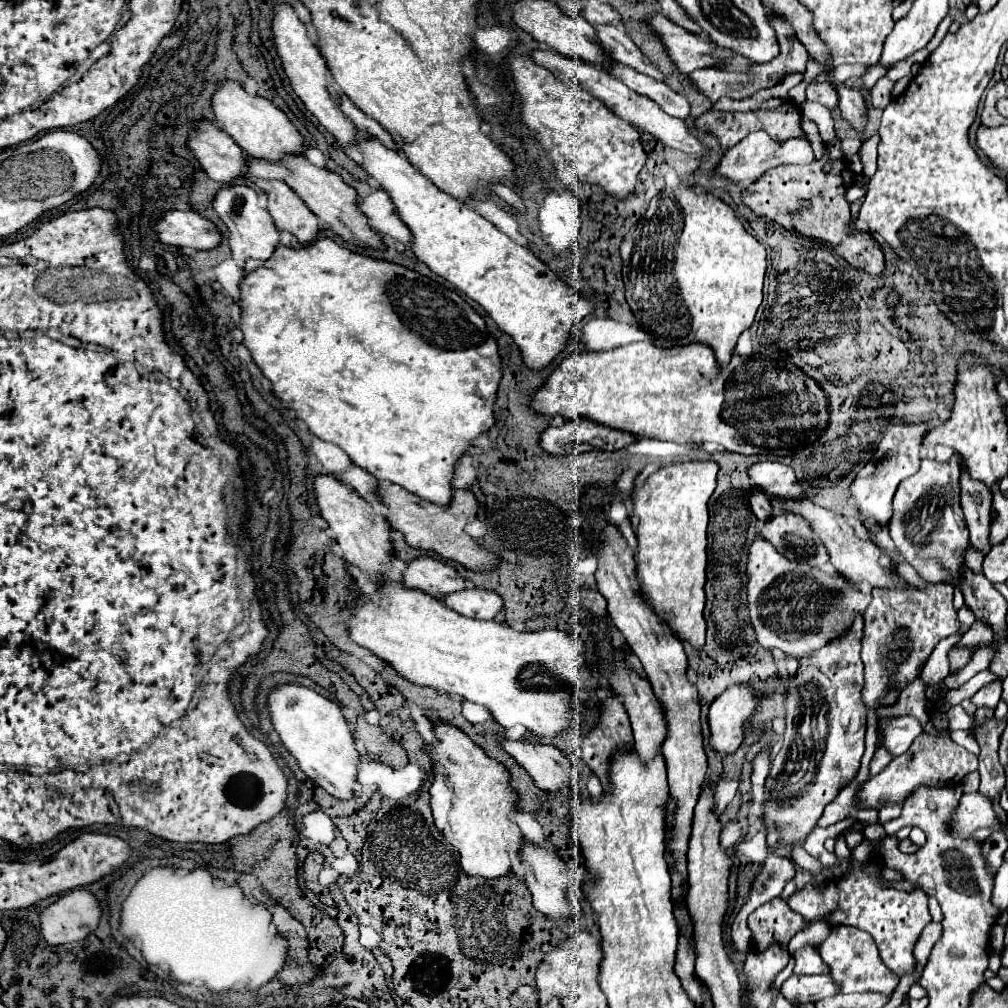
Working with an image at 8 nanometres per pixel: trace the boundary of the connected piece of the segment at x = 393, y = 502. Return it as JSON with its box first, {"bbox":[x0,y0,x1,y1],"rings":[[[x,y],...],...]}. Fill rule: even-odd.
{"bbox":[376,485,496,569],"rings":[[[378,485],[376,489],[380,501],[386,505],[388,515],[386,521],[392,529],[400,531],[408,545],[418,549],[432,549],[440,557],[456,561],[464,565],[466,569],[490,569],[496,565],[496,557],[490,555],[486,549],[482,549],[470,535],[464,533],[464,525],[470,523],[476,517],[478,503],[474,495],[468,489],[452,489],[452,499],[446,507],[434,505],[410,491],[406,491],[400,485]]]}

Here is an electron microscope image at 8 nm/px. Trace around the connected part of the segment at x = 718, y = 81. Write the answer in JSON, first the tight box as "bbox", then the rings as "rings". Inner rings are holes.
{"bbox":[688,15,808,101],"rings":[[[768,15],[770,27],[776,31],[778,37],[778,47],[780,53],[767,63],[752,63],[746,71],[736,73],[736,71],[724,71],[720,67],[714,69],[696,69],[688,75],[688,79],[692,81],[692,85],[710,101],[718,101],[720,97],[732,97],[732,99],[744,99],[750,97],[762,89],[770,88],[776,83],[780,83],[780,79],[784,79],[787,75],[794,71],[804,71],[806,69],[806,59],[808,59],[808,51],[806,47],[802,47],[802,43],[798,41],[796,33],[792,31],[792,25],[782,17],[782,15]]]}

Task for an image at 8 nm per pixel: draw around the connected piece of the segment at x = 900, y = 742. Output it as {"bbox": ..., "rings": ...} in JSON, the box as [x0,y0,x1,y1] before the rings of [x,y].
{"bbox":[876,717,922,757],"rings":[[[892,717],[892,719],[878,719],[876,735],[880,747],[884,747],[892,757],[906,753],[912,741],[922,733],[922,725],[914,717]]]}

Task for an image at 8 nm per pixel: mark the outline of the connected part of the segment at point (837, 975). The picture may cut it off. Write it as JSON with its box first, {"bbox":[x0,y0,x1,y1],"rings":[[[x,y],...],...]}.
{"bbox":[820,925,898,995],"rings":[[[838,925],[832,929],[830,937],[820,945],[820,957],[830,965],[832,979],[842,985],[842,993],[864,993],[864,991],[880,991],[890,995],[896,987],[898,979],[888,971],[882,963],[877,945],[868,933],[854,929],[850,925]]]}

